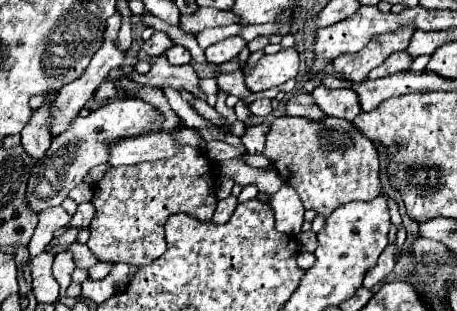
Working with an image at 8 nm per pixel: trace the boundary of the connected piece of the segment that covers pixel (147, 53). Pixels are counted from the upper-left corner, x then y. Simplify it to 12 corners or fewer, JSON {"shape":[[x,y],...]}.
{"shape":[[156,31],[138,51],[138,59],[162,55],[174,43]]}

